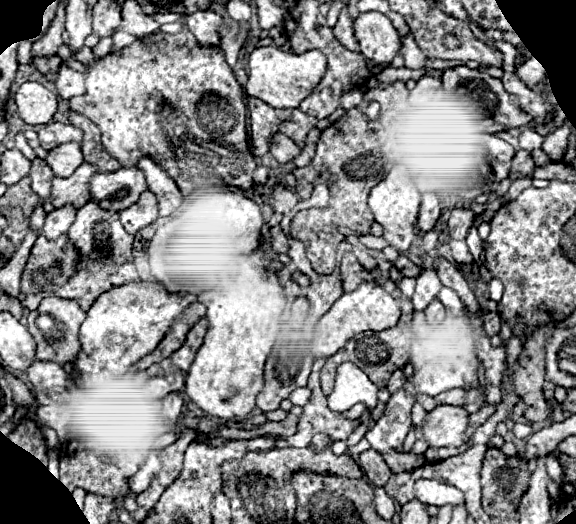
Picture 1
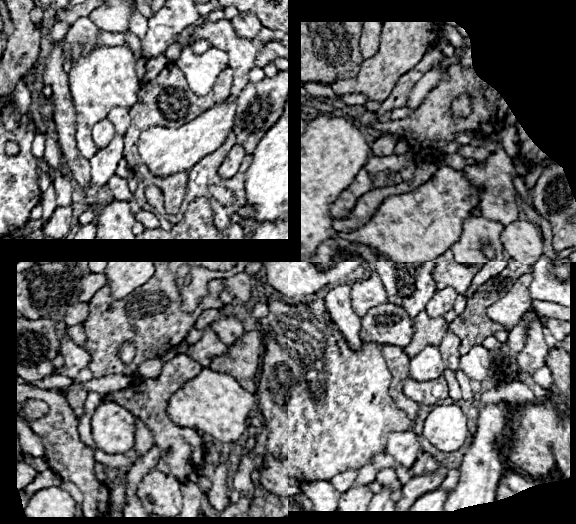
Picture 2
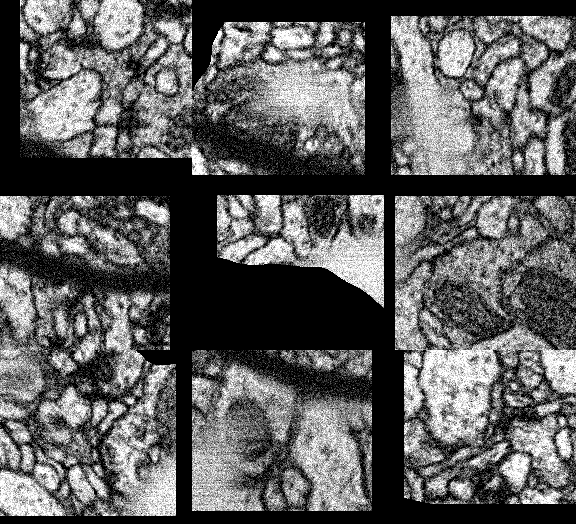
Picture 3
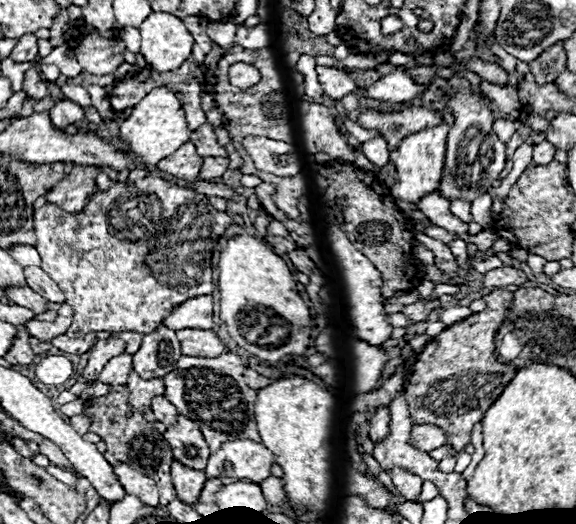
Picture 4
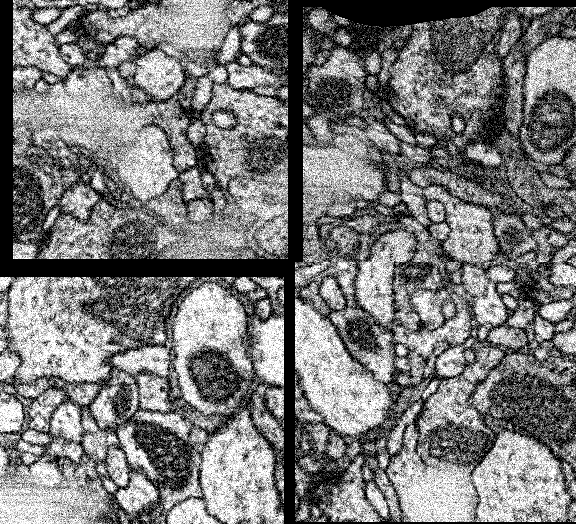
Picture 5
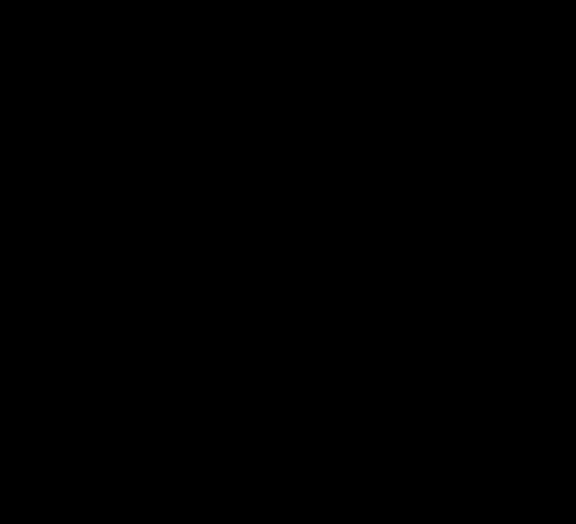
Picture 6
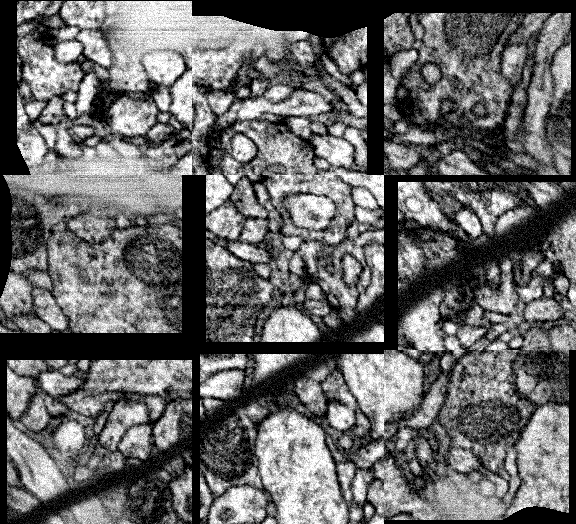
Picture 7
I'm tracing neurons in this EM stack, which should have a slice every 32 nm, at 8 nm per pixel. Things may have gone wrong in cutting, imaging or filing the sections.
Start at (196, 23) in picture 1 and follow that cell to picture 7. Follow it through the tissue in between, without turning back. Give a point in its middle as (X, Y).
(93, 227)

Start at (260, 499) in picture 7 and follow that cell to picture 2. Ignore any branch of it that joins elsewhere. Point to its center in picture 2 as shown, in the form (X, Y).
(479, 230)

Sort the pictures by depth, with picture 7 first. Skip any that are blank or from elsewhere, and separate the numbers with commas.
7, 4, 3, 5, 2, 1

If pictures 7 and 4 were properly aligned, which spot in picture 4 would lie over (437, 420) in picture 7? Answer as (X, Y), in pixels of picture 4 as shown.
(400, 401)

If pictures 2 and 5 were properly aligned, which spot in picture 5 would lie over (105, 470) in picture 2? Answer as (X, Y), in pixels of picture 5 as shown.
(125, 49)

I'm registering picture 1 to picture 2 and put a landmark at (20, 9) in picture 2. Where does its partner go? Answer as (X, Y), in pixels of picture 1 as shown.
(538, 409)

